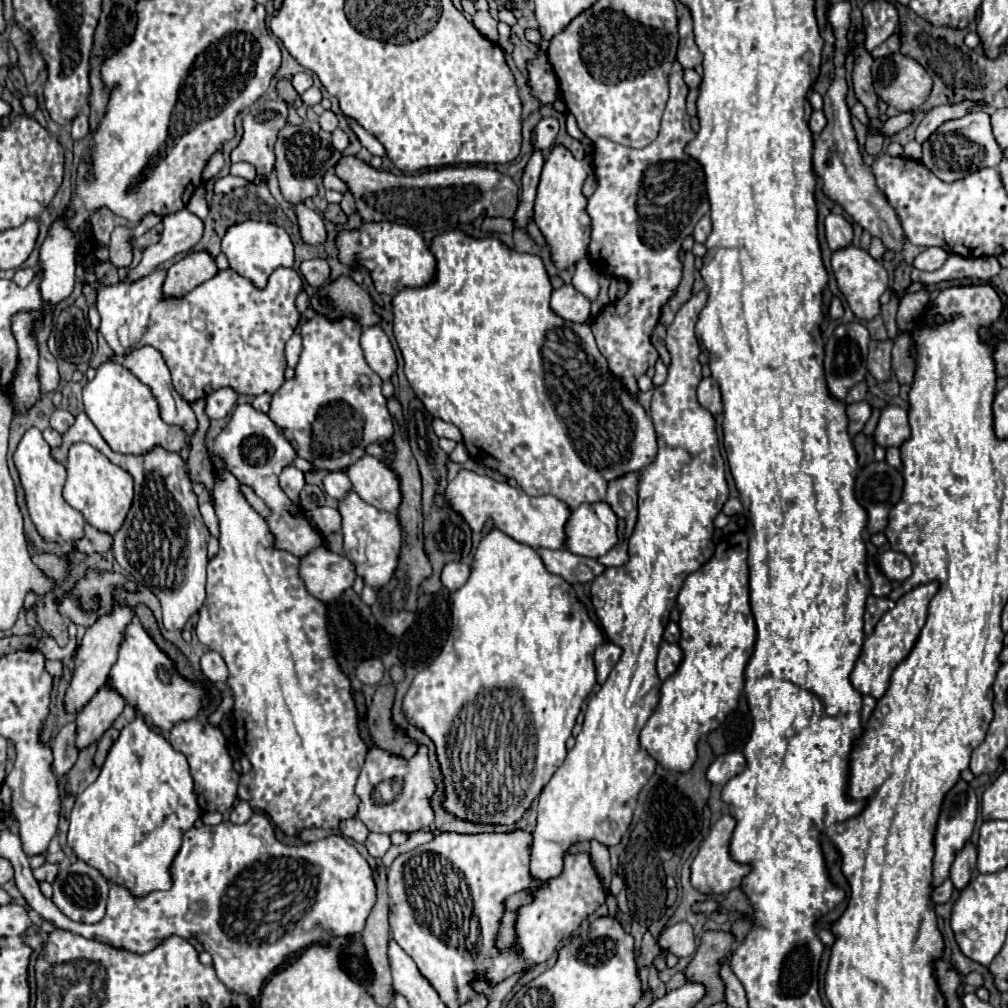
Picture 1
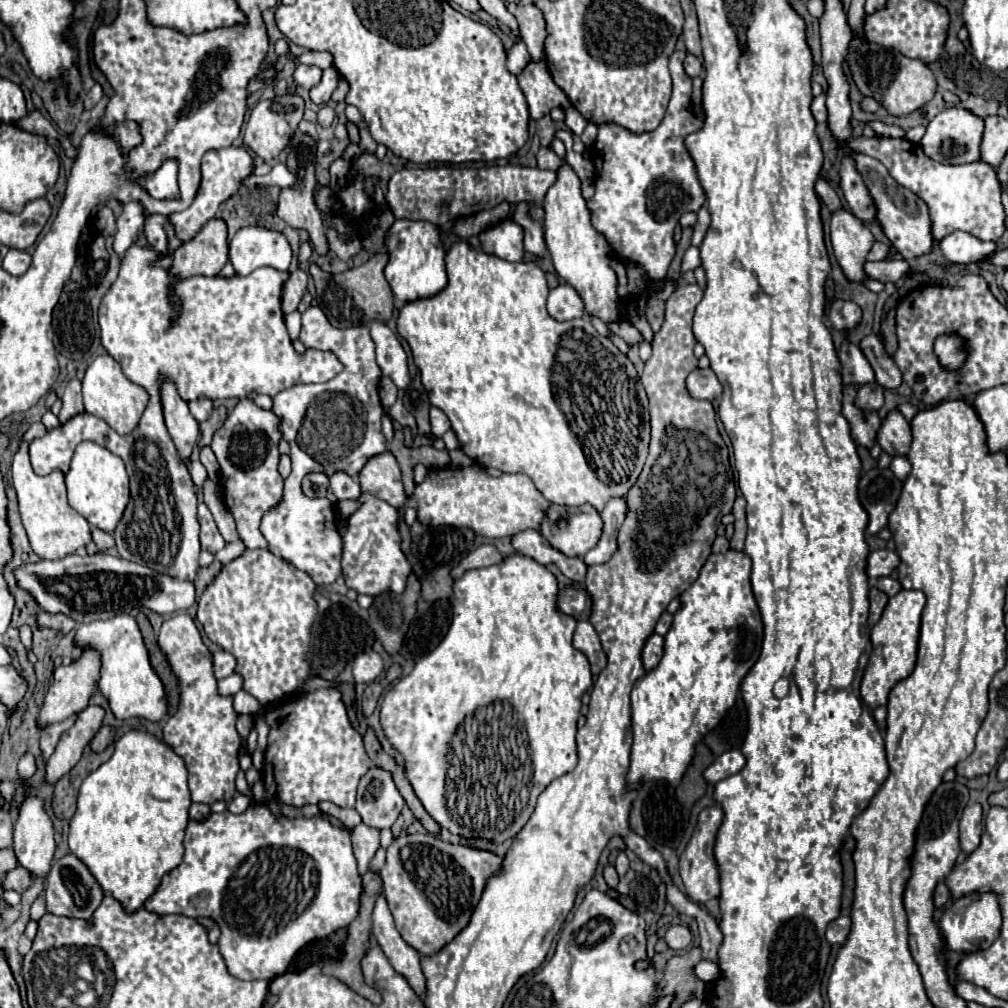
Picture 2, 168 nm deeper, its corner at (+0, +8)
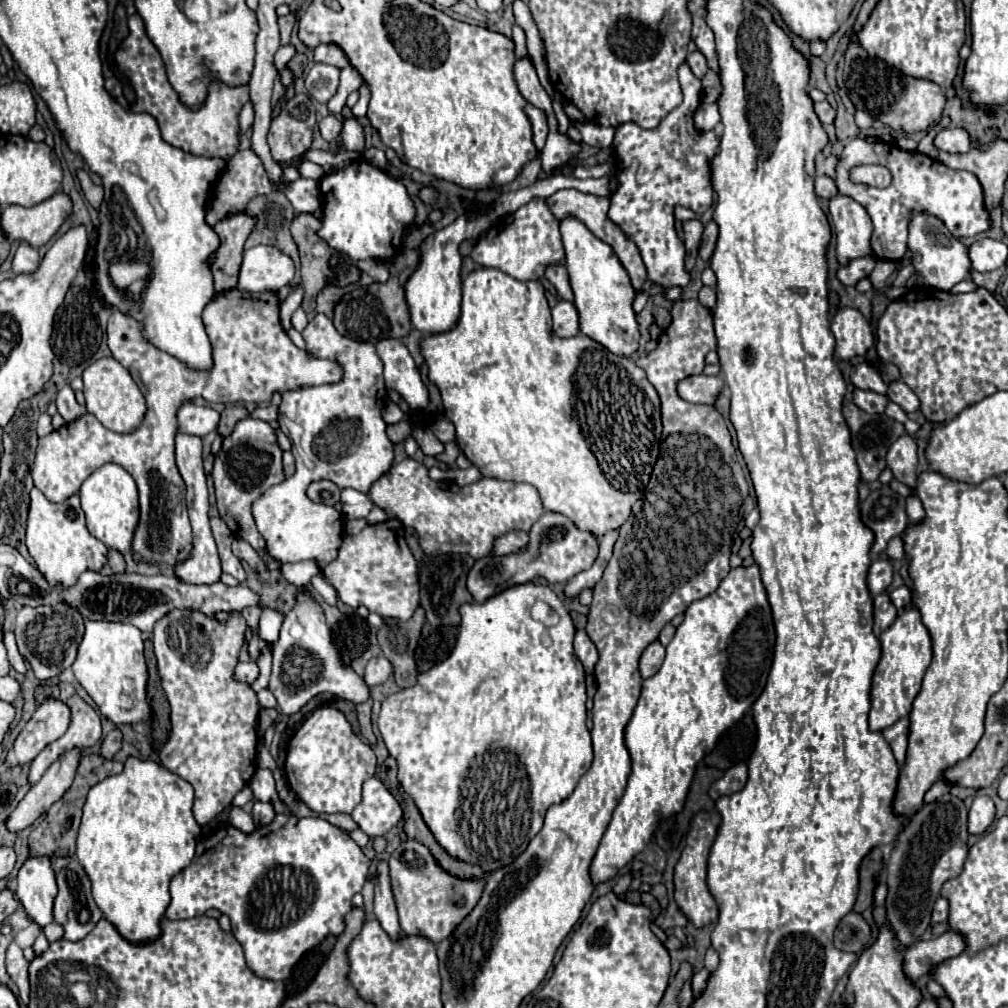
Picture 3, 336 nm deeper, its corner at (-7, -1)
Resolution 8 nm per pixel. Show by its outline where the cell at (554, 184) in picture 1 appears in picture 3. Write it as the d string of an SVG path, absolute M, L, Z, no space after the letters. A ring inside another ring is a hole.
M563 219L561 221L563 247L567 253L567 271L571 279L571 287L575 293L575 307L579 313L579 333L591 337L611 353L619 357L629 357L639 347L639 323L633 311L635 289L631 287L629 273L613 253L613 249L591 235L579 219Z

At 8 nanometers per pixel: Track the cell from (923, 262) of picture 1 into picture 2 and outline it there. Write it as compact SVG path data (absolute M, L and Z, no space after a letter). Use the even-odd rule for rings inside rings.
M952 232L950 236L940 240L940 250L946 260L950 262L972 262L976 258L982 258L996 250L994 242L980 242L978 238L972 238L972 234L964 232Z

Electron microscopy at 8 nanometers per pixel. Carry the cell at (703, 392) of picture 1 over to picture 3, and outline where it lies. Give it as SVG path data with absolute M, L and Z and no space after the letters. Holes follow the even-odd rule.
M689 375L677 383L677 393L681 399L689 403L707 403L713 405L719 391L723 387L721 377L707 377L707 375Z

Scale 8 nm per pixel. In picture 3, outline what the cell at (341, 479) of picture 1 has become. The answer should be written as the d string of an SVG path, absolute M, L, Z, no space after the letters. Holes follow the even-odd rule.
M343 489L341 491L341 507L343 507L345 519L363 519L369 515L373 501L357 489Z

